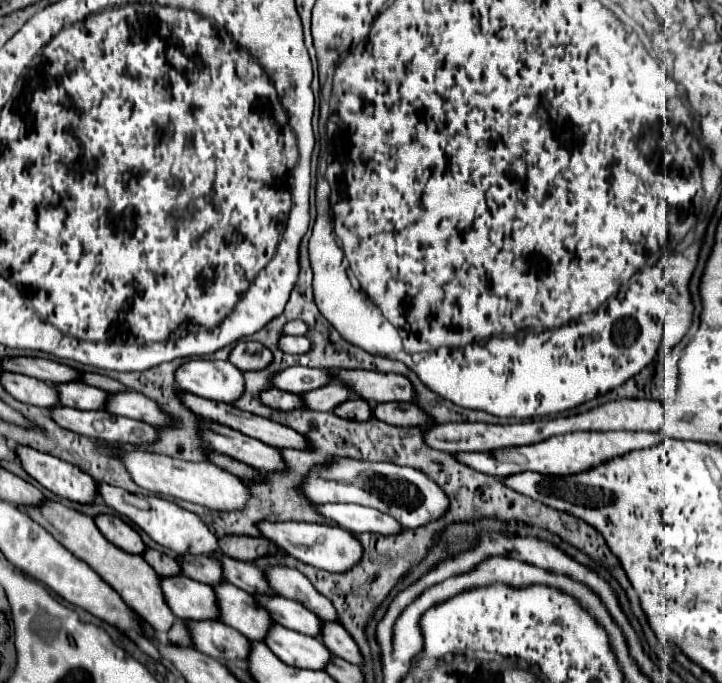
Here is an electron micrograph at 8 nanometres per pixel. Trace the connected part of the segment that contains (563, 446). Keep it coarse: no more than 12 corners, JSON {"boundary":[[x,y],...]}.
{"boundary":[[662,431],[566,433],[502,451],[456,455],[494,477],[576,475]]}

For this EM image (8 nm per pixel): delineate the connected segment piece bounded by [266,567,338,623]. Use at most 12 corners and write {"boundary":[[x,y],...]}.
{"boundary":[[268,567],[278,595],[338,623],[334,605],[300,571]]}

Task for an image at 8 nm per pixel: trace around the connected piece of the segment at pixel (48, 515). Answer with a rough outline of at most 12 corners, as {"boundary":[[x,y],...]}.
{"boundary":[[58,501],[24,509],[164,635],[160,577]]}

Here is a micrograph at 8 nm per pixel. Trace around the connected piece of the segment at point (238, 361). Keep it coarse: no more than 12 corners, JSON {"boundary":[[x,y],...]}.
{"boundary":[[240,341],[230,359],[240,371],[264,369],[272,351],[256,341]]}

